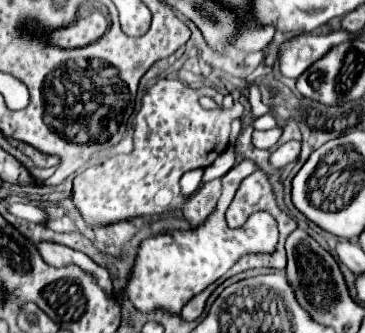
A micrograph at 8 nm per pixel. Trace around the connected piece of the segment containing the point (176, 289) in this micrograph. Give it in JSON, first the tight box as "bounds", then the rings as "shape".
{"bounds":[124,160,278,314],"shape":[[[242,160],[222,178],[223,189],[222,196],[218,200],[218,210],[206,220],[206,224],[202,224],[202,228],[186,232],[176,230],[170,234],[152,236],[142,242],[136,256],[132,278],[124,292],[124,296],[128,296],[138,310],[150,312],[154,308],[166,308],[172,314],[180,314],[182,306],[192,296],[200,294],[204,288],[222,278],[244,254],[274,252],[278,242],[278,226],[268,212],[258,212],[250,216],[248,222],[236,230],[226,226],[225,212],[240,182],[256,170],[258,166],[252,160]]]}

